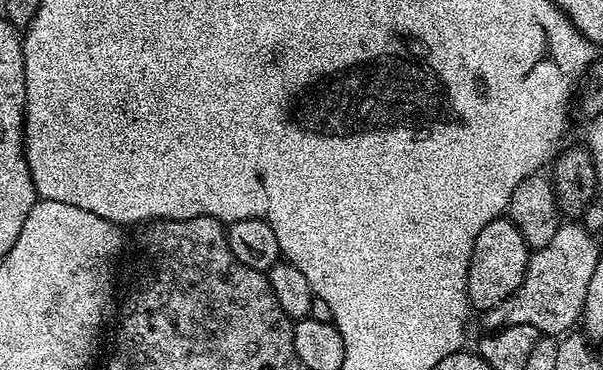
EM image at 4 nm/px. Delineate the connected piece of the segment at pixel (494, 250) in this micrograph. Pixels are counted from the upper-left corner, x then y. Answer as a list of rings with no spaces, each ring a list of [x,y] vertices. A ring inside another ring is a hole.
[[[506,216],[485,226],[481,235],[477,235],[477,243],[473,243],[473,255],[469,263],[467,300],[470,308],[486,311],[513,296],[525,279],[528,256],[529,250],[521,231],[517,231],[515,224]]]

